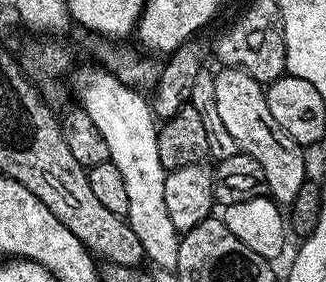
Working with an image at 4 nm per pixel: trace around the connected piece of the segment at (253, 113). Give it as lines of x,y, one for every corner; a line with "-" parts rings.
220,67
214,73
218,117
222,125
229,130
230,137
236,142
240,153
249,155
258,161
265,170
265,182
272,200
280,206
289,206
297,198
297,190
308,180
307,160
303,157
304,145
298,144
269,114
269,102
264,85
245,74
243,68

